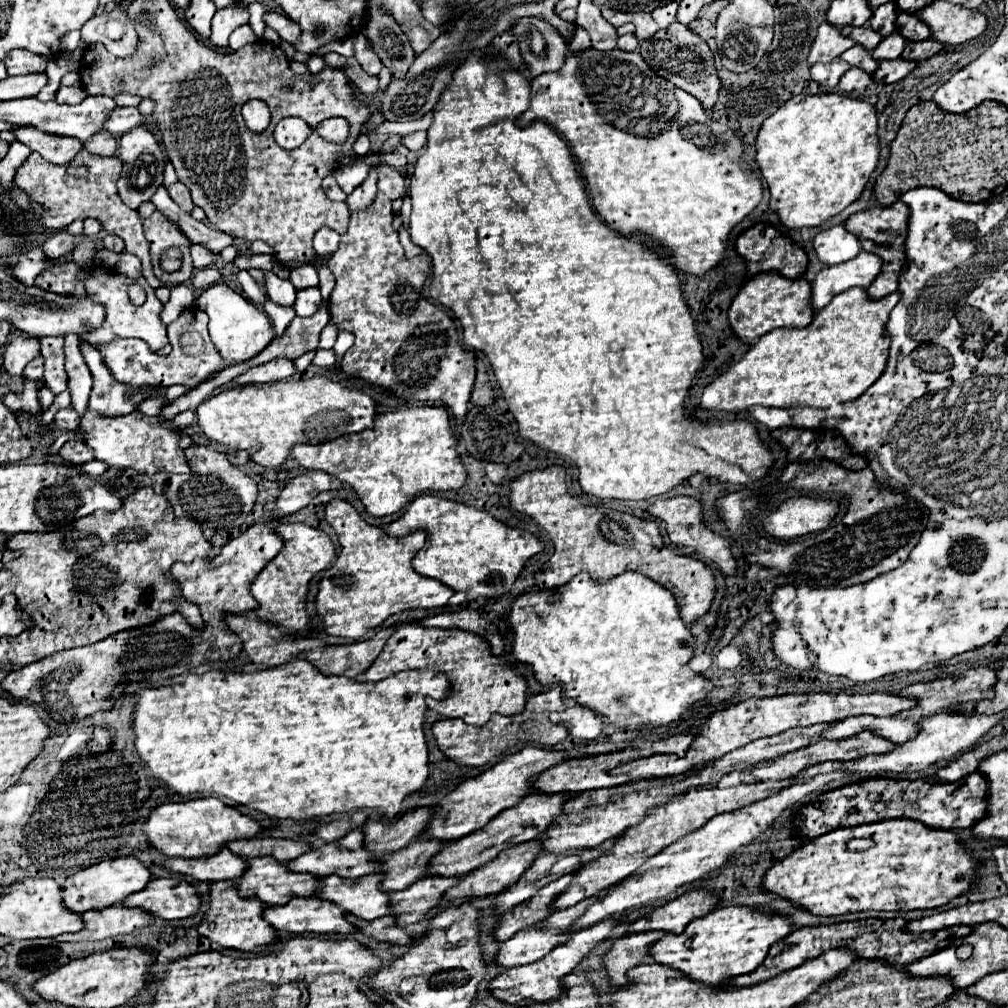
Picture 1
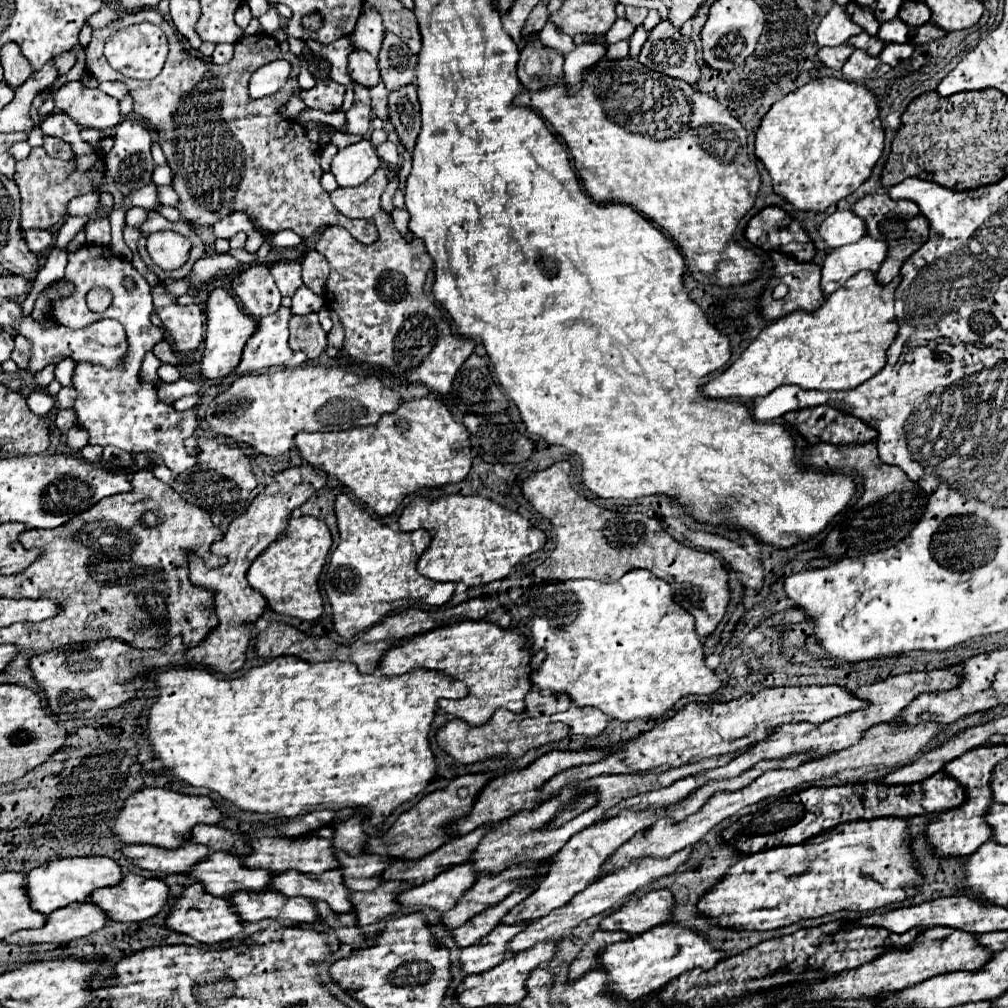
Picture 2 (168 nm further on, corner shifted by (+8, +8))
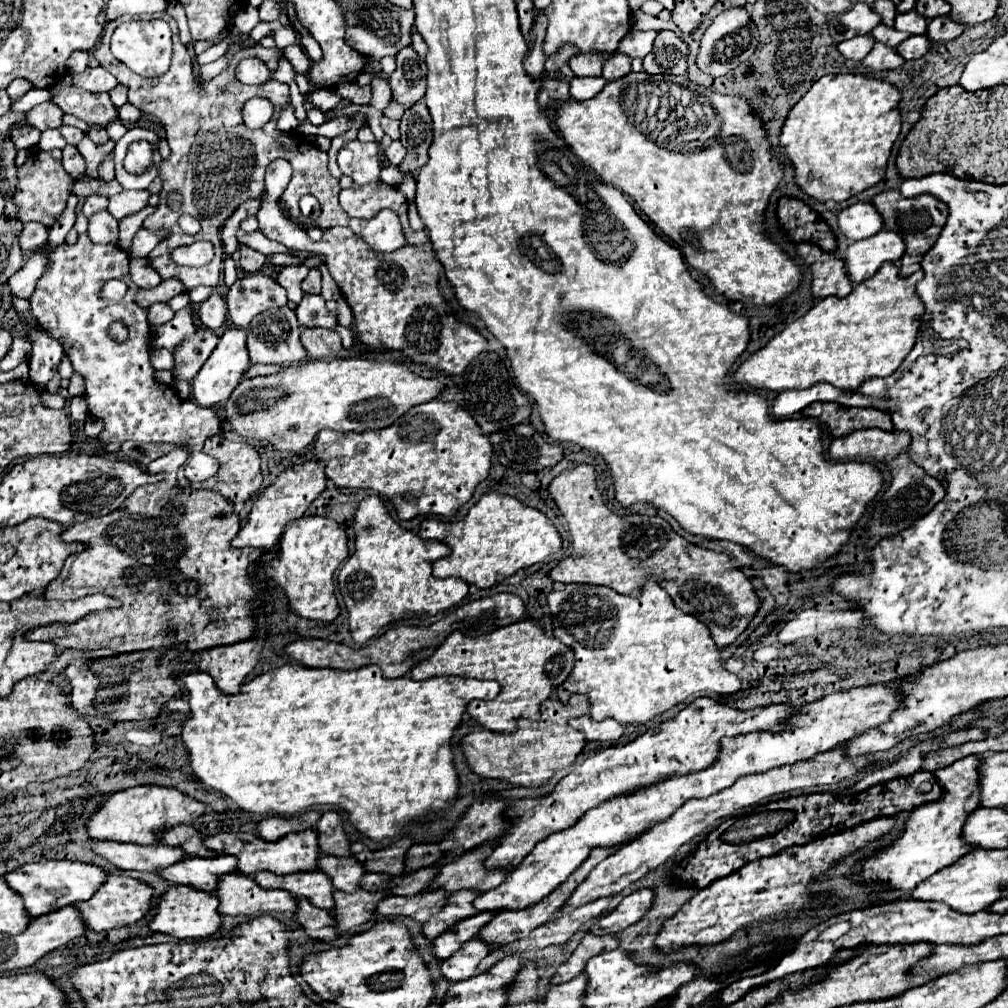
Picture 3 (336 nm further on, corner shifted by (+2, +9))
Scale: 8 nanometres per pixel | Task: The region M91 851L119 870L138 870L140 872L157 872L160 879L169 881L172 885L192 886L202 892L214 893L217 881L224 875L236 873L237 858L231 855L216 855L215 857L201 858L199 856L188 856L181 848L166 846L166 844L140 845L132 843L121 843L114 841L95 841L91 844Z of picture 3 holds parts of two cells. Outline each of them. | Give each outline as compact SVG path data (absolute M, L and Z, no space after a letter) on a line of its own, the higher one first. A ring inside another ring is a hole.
M100 840L91 844L91 851L119 870L140 872L158 872L186 857L181 848L160 843L140 845Z
M216 855L201 858L188 856L163 870L158 870L160 879L172 885L192 886L202 892L214 893L217 881L224 875L236 873L237 858L231 855Z

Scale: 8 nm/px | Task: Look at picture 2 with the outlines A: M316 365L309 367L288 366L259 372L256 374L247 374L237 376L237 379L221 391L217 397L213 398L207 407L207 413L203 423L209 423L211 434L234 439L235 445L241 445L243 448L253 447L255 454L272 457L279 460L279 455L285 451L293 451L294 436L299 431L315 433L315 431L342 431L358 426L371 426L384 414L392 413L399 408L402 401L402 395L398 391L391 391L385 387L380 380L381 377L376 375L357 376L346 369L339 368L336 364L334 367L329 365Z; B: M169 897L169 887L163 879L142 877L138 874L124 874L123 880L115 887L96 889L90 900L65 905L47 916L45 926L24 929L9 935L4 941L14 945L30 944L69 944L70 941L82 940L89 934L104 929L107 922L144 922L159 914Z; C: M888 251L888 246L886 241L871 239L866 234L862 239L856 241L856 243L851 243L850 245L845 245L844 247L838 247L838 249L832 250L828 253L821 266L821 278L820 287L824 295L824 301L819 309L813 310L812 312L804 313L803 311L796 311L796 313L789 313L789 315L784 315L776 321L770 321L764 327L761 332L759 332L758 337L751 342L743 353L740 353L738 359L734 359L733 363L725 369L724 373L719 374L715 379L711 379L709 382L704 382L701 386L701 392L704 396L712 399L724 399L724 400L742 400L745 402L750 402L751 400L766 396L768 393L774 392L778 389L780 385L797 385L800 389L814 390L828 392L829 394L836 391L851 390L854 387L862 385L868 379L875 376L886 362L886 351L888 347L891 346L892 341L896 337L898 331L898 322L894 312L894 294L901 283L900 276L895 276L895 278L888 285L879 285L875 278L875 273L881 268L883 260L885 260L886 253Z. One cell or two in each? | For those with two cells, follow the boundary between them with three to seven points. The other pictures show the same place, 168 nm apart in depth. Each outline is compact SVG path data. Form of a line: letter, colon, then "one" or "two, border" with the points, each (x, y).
A: one
B: two, border (89, 900), (92, 900), (106, 914), (109, 920)
C: two, border (874, 273), (871, 270), (859, 270), (824, 297)

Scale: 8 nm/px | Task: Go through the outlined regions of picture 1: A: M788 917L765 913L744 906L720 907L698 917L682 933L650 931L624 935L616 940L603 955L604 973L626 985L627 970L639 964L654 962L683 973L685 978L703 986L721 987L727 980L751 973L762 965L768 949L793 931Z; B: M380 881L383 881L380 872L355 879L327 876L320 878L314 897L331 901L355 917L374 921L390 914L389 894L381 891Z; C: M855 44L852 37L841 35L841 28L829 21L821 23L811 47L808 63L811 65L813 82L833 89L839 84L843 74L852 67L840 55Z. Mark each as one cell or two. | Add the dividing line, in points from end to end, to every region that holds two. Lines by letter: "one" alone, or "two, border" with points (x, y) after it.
A: two, border (664, 932), (650, 944), (647, 950), (647, 954), (652, 961)
B: one
C: two, border (839, 58), (837, 57), (827, 62), (815, 62), (811, 66)

